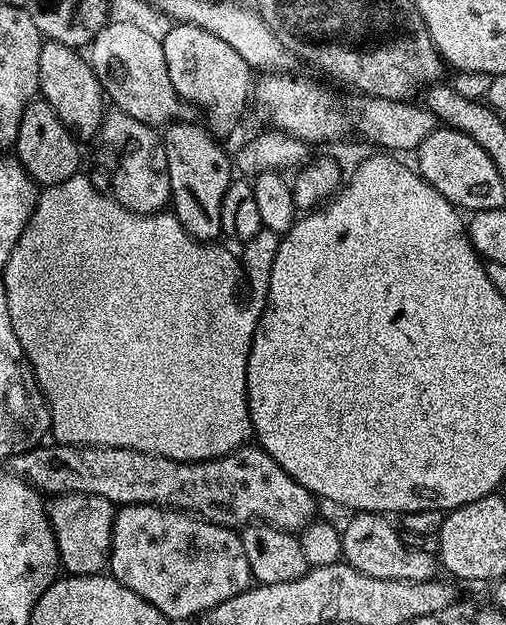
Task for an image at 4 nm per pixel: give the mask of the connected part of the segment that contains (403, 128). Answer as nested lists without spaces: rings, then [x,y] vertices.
[[[291,71],[263,73],[253,85],[254,104],[256,101],[267,112],[268,119],[275,124],[272,126],[280,133],[308,143],[339,141],[350,133],[360,133],[365,140],[380,145],[380,150],[404,155],[410,149],[418,150],[419,144],[437,127],[437,118],[422,104],[355,95],[351,105],[342,105],[325,86],[295,75]]]

